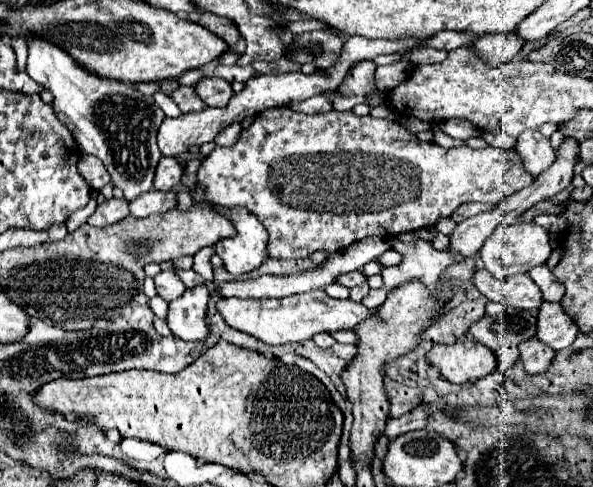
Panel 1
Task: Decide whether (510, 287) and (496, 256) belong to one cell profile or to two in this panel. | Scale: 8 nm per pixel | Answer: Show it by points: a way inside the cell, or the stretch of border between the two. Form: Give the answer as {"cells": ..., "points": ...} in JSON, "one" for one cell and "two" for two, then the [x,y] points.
{"cells":"two","points":[[480,265],[485,270],[488,270],[495,278],[498,279],[505,279],[513,277],[514,275],[529,273]]}

